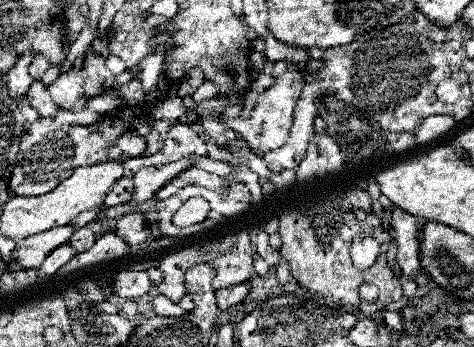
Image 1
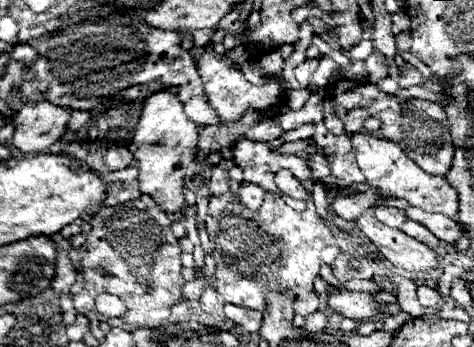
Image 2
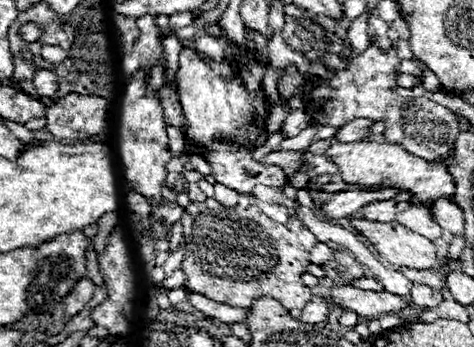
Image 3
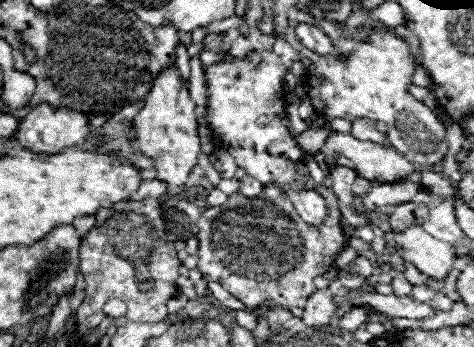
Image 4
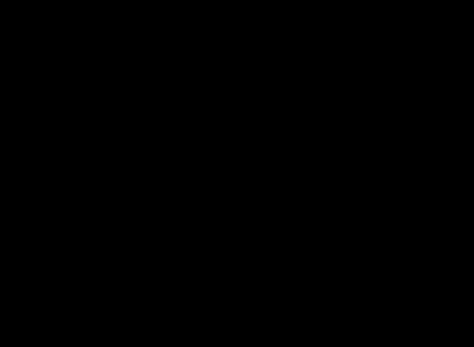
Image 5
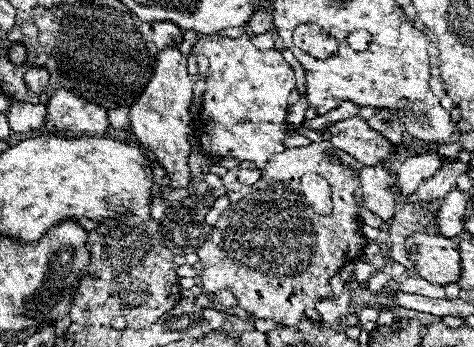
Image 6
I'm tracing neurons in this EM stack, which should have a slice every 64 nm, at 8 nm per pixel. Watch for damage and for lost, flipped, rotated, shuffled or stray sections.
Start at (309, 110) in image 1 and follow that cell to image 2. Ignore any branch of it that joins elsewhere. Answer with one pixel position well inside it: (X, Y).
(94, 56)

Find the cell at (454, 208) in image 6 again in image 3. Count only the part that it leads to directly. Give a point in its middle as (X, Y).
(419, 220)

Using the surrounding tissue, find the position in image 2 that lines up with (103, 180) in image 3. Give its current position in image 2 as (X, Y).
(73, 188)

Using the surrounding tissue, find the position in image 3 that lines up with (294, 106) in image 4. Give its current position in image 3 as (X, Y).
(282, 119)

